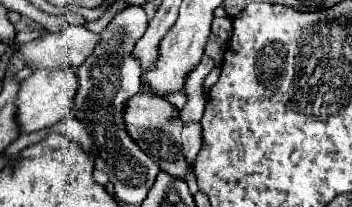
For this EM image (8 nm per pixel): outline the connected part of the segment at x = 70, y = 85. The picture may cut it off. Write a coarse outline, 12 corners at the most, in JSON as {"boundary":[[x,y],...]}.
{"boundary":[[34,72],[16,94],[20,134],[58,124],[76,72]]}

